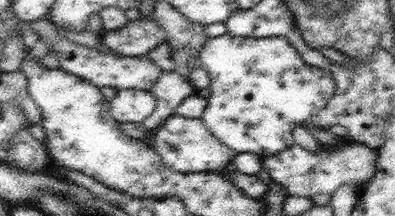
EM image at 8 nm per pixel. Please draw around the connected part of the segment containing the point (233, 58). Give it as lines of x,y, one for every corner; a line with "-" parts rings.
228,31
206,43
202,61
212,74
212,93
204,121
220,140
238,154
257,153
266,158
290,148
296,143
294,129
310,121
312,115
320,113
338,91
339,81
334,77
333,70
310,65
286,35
240,37

